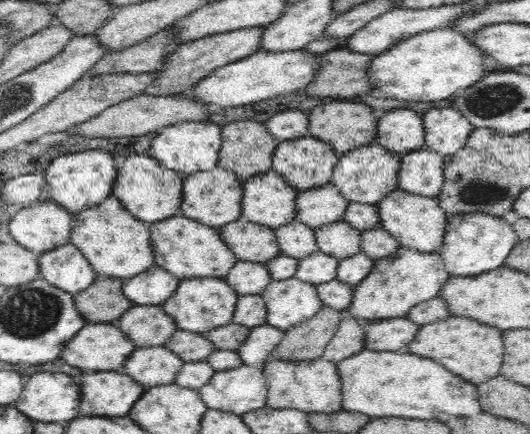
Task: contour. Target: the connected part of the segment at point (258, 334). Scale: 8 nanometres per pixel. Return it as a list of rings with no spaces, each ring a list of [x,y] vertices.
[[[269,324],[249,328],[249,335],[238,347],[236,352],[244,364],[261,366],[269,355],[277,349],[284,337],[284,330],[279,330]]]

